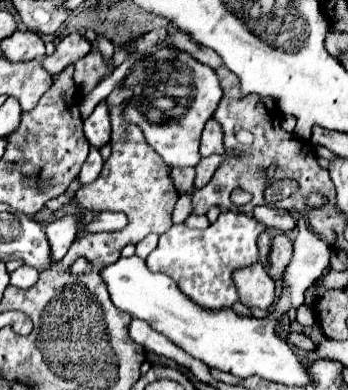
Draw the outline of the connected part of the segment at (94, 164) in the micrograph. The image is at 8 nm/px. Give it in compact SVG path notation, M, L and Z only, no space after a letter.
M90 147L90 155L88 155L88 159L84 161L84 165L80 169L80 183L84 183L84 185L92 183L100 175L102 165L104 165L104 159L100 155L100 149Z

